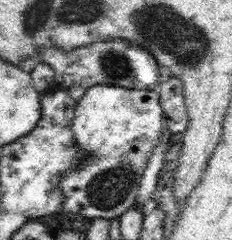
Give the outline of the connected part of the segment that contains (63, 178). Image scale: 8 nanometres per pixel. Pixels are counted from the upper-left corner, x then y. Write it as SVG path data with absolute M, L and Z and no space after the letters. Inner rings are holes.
M95 84L77 100L72 122L72 133L76 146L86 156L76 169L60 176L60 191L64 201L62 212L82 214L94 218L119 219L136 204L144 168L149 160L149 152L157 146L157 140L164 131L164 112L157 91L123 88L112 84Z

